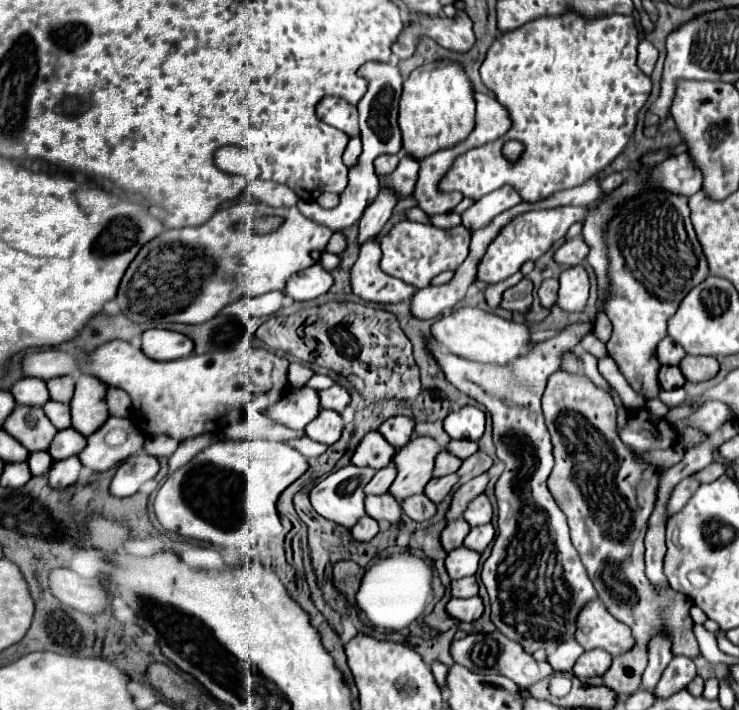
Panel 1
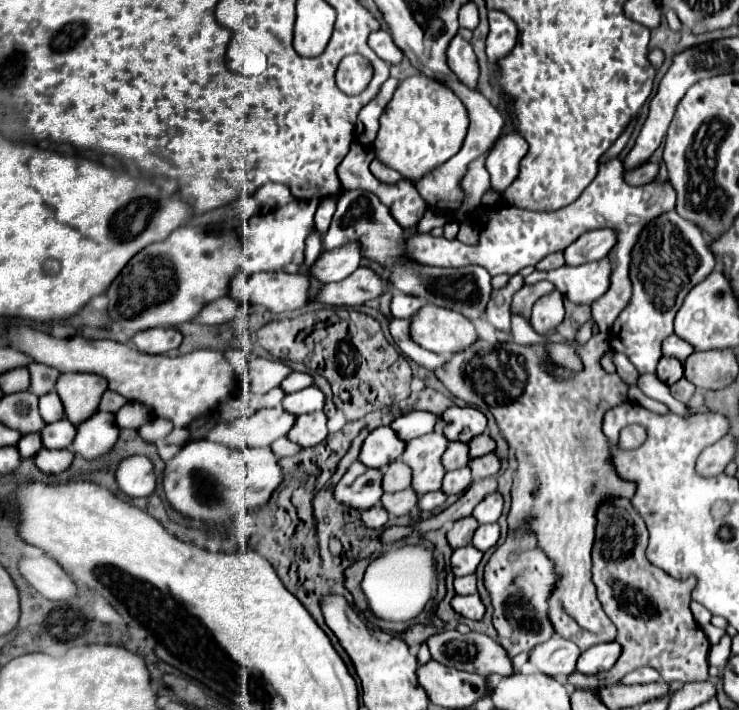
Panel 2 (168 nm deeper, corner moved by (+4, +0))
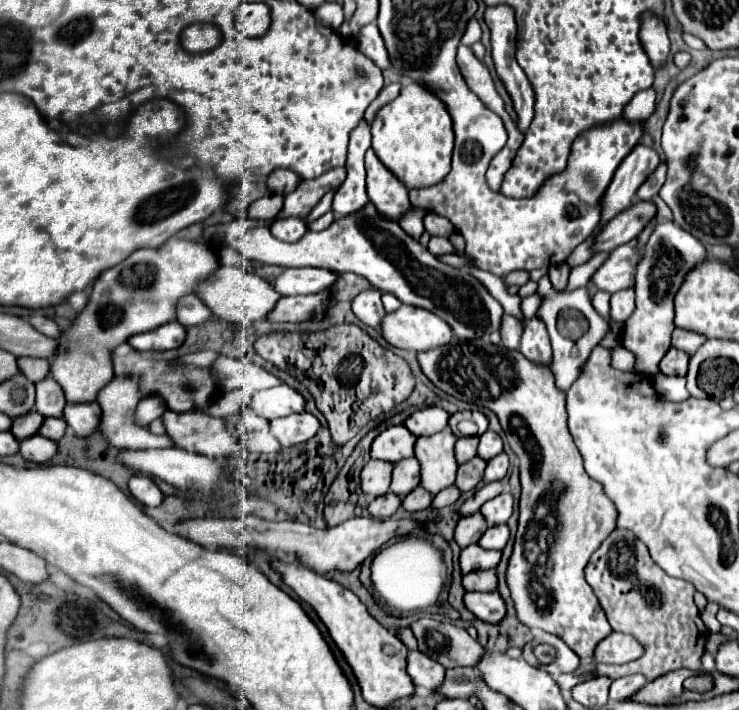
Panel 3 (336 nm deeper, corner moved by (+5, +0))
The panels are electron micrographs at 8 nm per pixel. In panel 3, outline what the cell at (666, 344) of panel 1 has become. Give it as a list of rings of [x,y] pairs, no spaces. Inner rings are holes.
[[[685,329],[673,331],[673,347],[685,351],[687,355],[693,355],[703,343],[705,343],[703,335],[697,335],[697,333],[691,333],[691,331],[685,331]]]

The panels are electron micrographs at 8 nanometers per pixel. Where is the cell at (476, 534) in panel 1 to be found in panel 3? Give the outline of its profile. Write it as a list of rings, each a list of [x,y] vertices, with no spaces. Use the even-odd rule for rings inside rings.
[[[493,525],[493,527],[489,527],[483,533],[483,537],[479,539],[479,545],[483,549],[497,549],[497,551],[501,551],[505,547],[507,539],[509,539],[509,527],[507,525]]]

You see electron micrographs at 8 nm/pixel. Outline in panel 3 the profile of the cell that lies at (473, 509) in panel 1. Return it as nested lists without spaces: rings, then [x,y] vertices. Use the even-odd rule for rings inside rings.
[[[503,491],[501,495],[497,495],[495,499],[487,501],[481,507],[481,515],[485,517],[485,521],[489,525],[497,525],[497,523],[507,523],[507,519],[513,513],[513,495],[509,491]]]

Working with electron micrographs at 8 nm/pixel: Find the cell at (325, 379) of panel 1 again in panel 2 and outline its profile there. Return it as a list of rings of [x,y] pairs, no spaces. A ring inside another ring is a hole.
[[[290,373],[282,383],[280,383],[280,389],[284,393],[292,393],[292,391],[298,391],[298,389],[304,389],[312,383],[312,377],[306,375],[306,373]]]

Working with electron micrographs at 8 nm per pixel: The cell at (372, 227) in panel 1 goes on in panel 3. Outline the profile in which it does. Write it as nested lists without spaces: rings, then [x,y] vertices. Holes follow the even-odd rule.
[[[305,267],[305,269],[285,269],[273,281],[273,285],[285,297],[287,295],[311,295],[311,293],[331,287],[337,279],[339,275],[329,269]]]

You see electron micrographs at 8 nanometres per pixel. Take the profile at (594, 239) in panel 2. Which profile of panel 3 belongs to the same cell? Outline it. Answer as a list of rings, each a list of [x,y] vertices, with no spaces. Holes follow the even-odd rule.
[[[635,201],[629,209],[621,211],[617,217],[613,217],[613,221],[607,221],[605,227],[601,227],[593,253],[611,253],[619,245],[629,243],[641,233],[655,213],[657,207],[651,201]]]

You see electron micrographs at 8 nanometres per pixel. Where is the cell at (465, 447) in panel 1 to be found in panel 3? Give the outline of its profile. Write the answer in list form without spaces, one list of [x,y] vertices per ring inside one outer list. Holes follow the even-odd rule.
[[[487,431],[479,437],[479,451],[477,455],[481,455],[485,461],[499,455],[503,451],[503,443],[501,443],[501,437],[493,431]]]

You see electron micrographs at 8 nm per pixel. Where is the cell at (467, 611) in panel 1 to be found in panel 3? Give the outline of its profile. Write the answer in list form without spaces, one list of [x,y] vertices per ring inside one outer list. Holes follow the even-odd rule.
[[[497,591],[465,593],[463,603],[477,619],[487,623],[499,623],[505,615],[505,603]]]

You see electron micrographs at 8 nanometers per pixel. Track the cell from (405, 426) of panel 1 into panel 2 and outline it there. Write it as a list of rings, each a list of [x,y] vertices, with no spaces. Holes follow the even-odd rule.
[[[410,411],[402,417],[398,417],[392,423],[392,429],[402,437],[402,441],[410,441],[414,437],[422,437],[434,431],[434,425],[438,421],[438,415],[430,411]]]

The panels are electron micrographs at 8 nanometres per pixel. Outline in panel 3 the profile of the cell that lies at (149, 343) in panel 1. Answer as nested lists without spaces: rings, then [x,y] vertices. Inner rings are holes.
[[[171,321],[153,331],[139,333],[139,335],[133,335],[127,339],[127,343],[137,351],[177,349],[183,341],[185,341],[185,327],[181,327],[177,321]]]

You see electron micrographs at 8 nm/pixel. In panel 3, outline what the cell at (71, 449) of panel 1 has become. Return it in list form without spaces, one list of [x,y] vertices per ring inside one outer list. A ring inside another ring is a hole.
[[[49,417],[43,421],[41,429],[39,429],[39,435],[51,439],[51,441],[61,441],[61,437],[65,435],[67,431],[67,425],[63,419],[55,419],[55,417]]]

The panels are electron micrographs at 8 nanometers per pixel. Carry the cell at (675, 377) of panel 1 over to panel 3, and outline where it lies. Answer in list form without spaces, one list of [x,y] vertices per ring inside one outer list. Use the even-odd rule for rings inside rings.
[[[671,347],[665,357],[659,363],[659,371],[663,375],[675,375],[675,377],[685,377],[687,373],[687,363],[689,363],[689,355]]]

